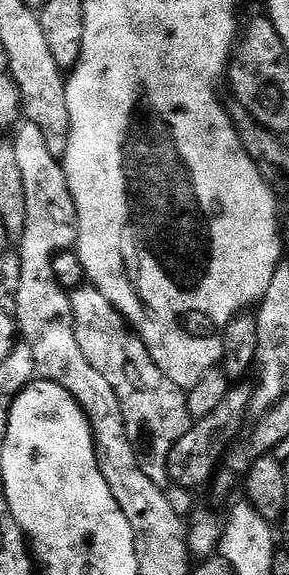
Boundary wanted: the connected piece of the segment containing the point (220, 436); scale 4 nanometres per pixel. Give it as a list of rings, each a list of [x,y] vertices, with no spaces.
[[[239,382],[228,387],[225,398],[221,398],[221,406],[217,406],[217,410],[213,410],[213,414],[209,414],[204,420],[198,421],[194,425],[195,440],[186,441],[186,444],[188,443],[187,452],[183,449],[182,443],[175,444],[173,450],[169,450],[167,478],[172,485],[175,483],[179,488],[199,488],[210,478],[211,471],[213,471],[213,476],[219,455],[238,438],[243,423],[246,422],[247,416],[249,417],[252,389],[252,385],[250,383],[247,385],[247,382]]]

